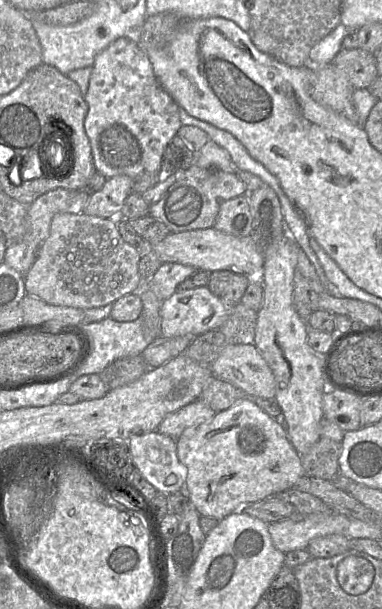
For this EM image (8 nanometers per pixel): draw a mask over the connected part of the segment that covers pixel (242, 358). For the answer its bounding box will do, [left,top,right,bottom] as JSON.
[210,344,274,399]

